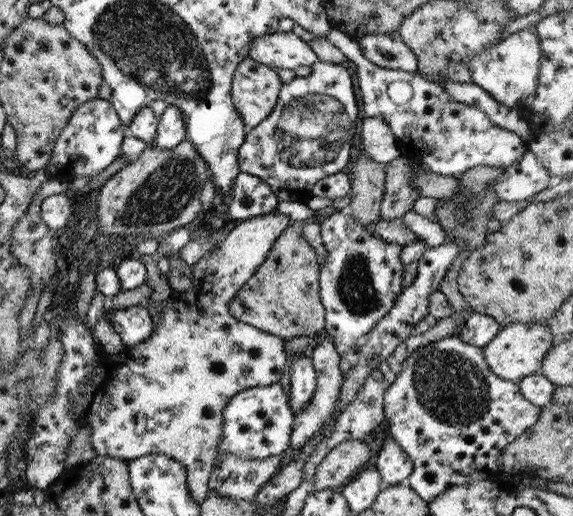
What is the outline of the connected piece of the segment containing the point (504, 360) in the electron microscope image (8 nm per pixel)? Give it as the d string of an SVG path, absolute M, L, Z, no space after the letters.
M512 323L502 327L492 342L483 348L486 365L498 377L516 382L537 374L542 366L542 358L553 346L554 337L547 325L540 323Z

